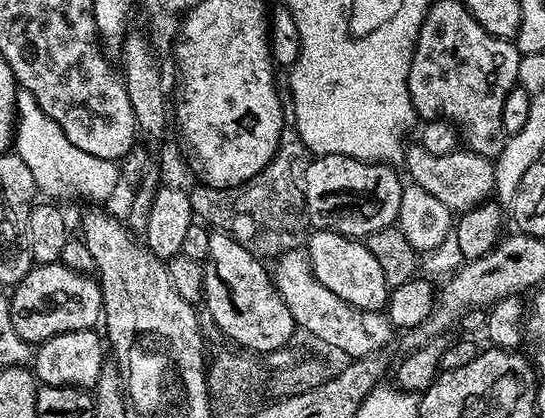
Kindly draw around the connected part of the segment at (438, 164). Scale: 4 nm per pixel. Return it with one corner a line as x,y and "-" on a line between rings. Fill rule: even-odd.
420,145
407,146
404,151
404,168
410,174
409,182
420,189
428,189
432,197
440,197
451,213
470,211
487,202
495,194
495,160
469,149
459,149
447,155
433,155

